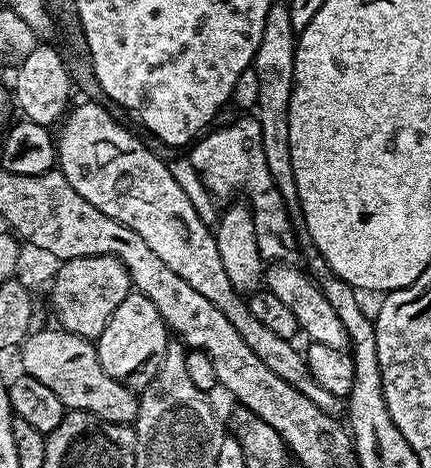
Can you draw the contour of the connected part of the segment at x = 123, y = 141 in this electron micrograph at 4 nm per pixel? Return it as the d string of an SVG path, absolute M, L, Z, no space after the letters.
M89 100L83 103L76 108L74 106L65 117L64 123L66 124L62 134L64 148L61 147L56 161L58 170L72 188L100 212L104 212L106 216L132 228L134 232L141 235L145 249L156 253L184 282L188 282L191 288L203 294L219 308L224 315L225 323L237 329L239 336L245 340L250 350L258 356L266 368L269 368L276 376L281 376L282 380L286 380L296 391L302 392L308 400L317 404L318 408L322 408L327 414L335 415L338 399L310 376L305 355L300 350L297 351L291 341L280 338L256 320L247 301L227 279L226 268L223 267L222 256L219 255L216 237L211 227L208 228L199 217L201 216L199 209L192 206L190 198L182 191L182 187L176 183L170 173L167 163L151 152L142 138L140 140L116 122L115 118L103 107L105 106L103 103Z

